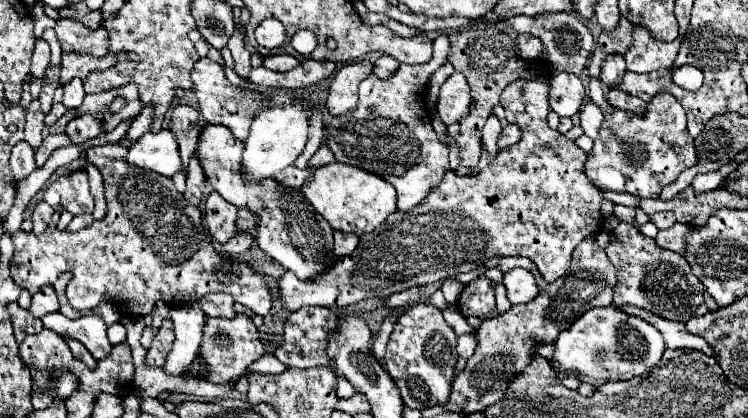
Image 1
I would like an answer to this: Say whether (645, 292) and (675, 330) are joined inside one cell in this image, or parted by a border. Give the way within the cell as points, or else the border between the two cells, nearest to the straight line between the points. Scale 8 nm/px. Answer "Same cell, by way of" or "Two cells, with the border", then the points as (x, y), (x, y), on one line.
Two cells, with the border (619, 308), (623, 305), (635, 306), (655, 313), (659, 317), (685, 323)

